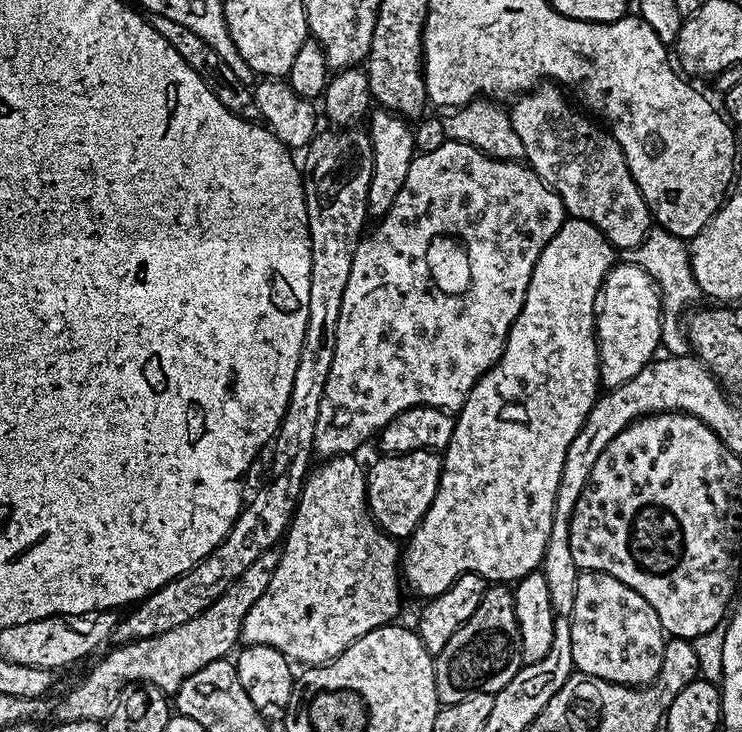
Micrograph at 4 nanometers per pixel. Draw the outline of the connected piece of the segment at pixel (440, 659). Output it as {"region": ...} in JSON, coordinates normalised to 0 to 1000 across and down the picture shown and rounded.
{"region":[[[664,796],[650,811],[644,833],[620,857],[617,866],[601,877],[601,888],[586,898],[588,955],[594,963],[623,959],[633,948],[667,948],[698,921],[706,907],[704,872],[693,833],[691,805],[683,796]]]}

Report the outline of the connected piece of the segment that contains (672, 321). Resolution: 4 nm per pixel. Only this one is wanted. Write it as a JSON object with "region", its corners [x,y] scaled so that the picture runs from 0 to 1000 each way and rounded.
{"region":[[[881,309],[875,313],[867,331],[860,337],[848,340],[841,352],[845,359],[871,369],[889,400],[889,467],[894,480],[903,486],[929,485],[931,470],[923,456],[919,433],[925,418],[946,410],[949,403],[934,377],[927,333],[894,311]]]}

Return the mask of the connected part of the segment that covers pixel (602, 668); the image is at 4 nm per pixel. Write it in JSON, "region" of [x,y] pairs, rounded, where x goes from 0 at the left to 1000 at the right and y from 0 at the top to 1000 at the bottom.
{"region":[[[782,781],[768,850],[775,917],[829,934],[872,937],[889,918],[896,873],[898,865],[887,839],[881,839],[881,828],[865,811],[815,781]]]}

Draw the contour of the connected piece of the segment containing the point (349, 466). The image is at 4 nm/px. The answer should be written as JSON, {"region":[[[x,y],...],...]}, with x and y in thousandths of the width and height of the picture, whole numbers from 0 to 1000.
{"region":[[[474,620],[449,623],[438,627],[433,639],[426,637],[416,643],[399,704],[380,739],[377,766],[367,780],[364,801],[358,801],[358,811],[353,811],[353,817],[337,828],[337,839],[332,839],[332,850],[323,862],[323,873],[330,881],[357,880],[400,908],[430,910],[460,896],[499,861],[515,858],[535,846],[539,798],[542,803],[536,766],[542,754],[538,747],[534,750],[535,739],[508,719],[496,698],[493,639],[480,627]]]}

